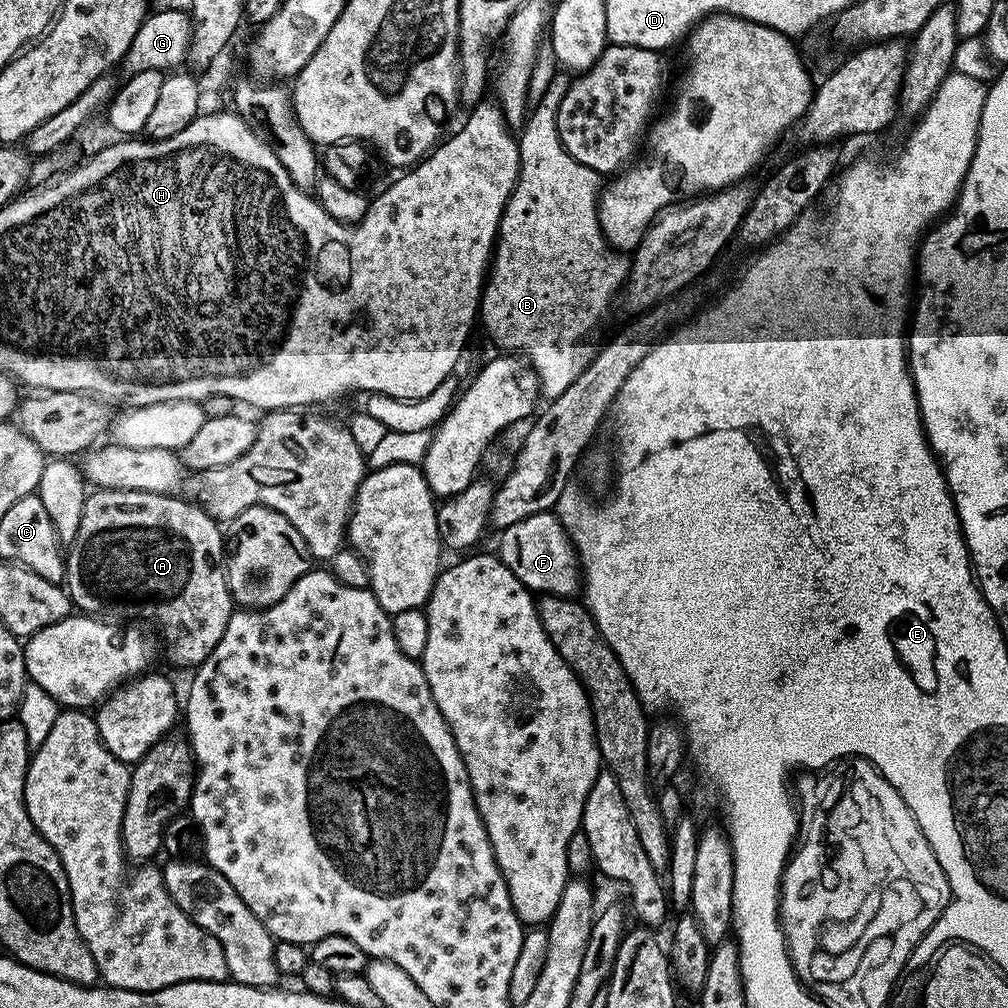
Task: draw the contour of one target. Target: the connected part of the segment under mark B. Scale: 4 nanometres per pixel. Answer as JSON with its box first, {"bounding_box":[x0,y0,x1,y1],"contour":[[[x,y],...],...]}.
{"bounding_box":[478,68,631,401],"contour":[[[558,68],[550,79],[550,83],[544,92],[544,96],[536,105],[533,105],[531,112],[527,115],[523,126],[522,134],[519,133],[517,144],[519,146],[519,178],[516,180],[515,188],[511,192],[510,198],[503,210],[503,216],[500,219],[500,226],[497,232],[497,245],[494,249],[493,259],[490,264],[488,281],[485,283],[484,292],[480,299],[480,311],[478,313],[480,324],[484,326],[489,336],[502,348],[503,351],[514,354],[523,354],[532,361],[532,368],[539,376],[541,397],[547,401],[553,400],[562,394],[578,378],[578,374],[585,369],[588,361],[593,355],[591,349],[583,342],[584,338],[597,326],[602,314],[607,310],[612,295],[619,293],[619,290],[627,283],[628,273],[631,272],[631,263],[629,259],[620,253],[617,249],[610,247],[600,228],[600,220],[597,214],[599,204],[599,194],[602,190],[601,175],[590,170],[588,166],[578,163],[568,151],[562,146],[561,136],[557,132],[557,114],[558,108],[565,100],[569,92],[569,86],[572,81],[571,73],[563,68]]]}

